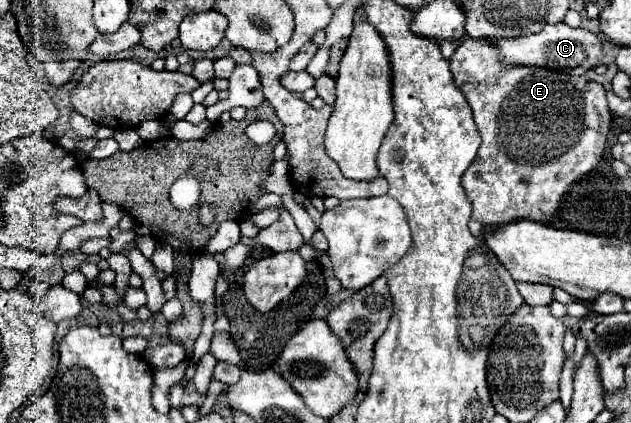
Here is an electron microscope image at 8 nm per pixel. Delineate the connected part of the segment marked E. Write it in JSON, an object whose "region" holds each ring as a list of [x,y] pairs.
{"region":[[[468,36],[460,40],[456,54],[452,54],[450,72],[456,86],[466,96],[482,136],[476,160],[462,176],[462,186],[472,204],[472,220],[480,222],[484,228],[504,226],[522,218],[548,222],[548,218],[558,214],[570,186],[594,170],[602,160],[610,130],[610,110],[604,86],[586,76],[568,76],[538,66],[508,68],[500,62],[500,52],[492,46],[492,40]]]}

